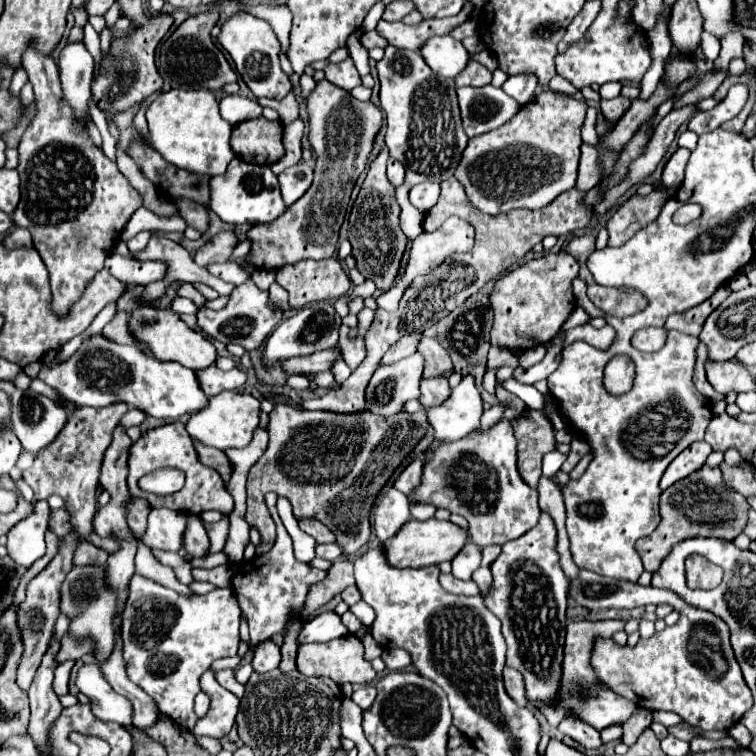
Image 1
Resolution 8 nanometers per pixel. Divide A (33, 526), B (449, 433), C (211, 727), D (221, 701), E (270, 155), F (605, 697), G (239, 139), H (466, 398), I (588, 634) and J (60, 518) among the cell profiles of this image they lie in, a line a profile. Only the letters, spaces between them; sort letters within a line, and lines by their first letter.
A
B H
C D
E G
F I
J

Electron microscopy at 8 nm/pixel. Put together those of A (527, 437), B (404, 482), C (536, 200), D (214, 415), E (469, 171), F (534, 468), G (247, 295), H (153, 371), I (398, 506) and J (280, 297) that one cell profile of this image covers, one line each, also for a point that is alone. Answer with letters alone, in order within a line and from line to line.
A F
B
C E
D
G
H
I
J

